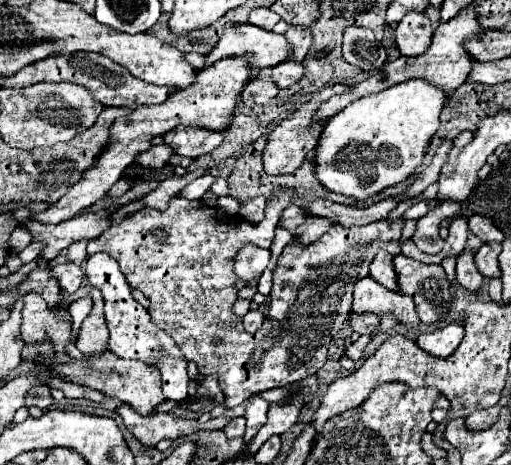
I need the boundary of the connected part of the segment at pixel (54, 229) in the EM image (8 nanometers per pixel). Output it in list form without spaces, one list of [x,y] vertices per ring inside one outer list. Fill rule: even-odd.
[[[102,209],[98,213],[88,213],[88,215],[76,215],[68,221],[60,223],[40,223],[32,221],[26,225],[26,229],[34,235],[34,241],[44,241],[48,247],[42,251],[40,257],[44,259],[54,259],[58,257],[64,249],[68,249],[72,243],[80,239],[96,239],[100,237],[112,221],[112,215],[116,209]]]

